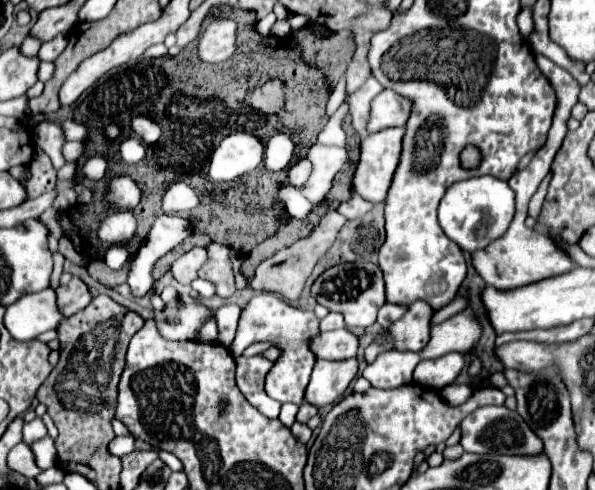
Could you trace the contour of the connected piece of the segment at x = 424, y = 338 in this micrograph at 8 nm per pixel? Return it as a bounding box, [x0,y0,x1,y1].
[375,300,433,352]

